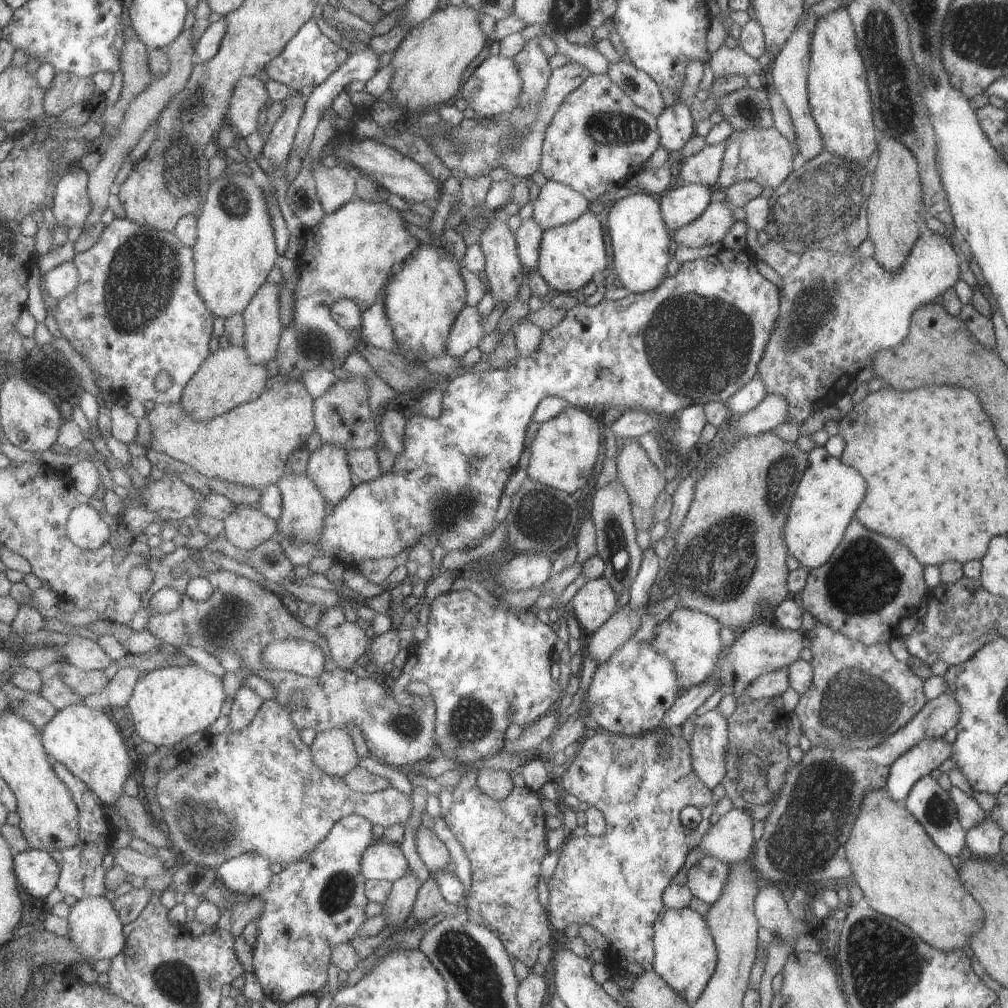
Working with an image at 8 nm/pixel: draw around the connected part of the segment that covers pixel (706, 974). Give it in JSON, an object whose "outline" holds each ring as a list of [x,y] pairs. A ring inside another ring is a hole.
{"outline":[[[689,906],[680,910],[665,908],[655,922],[654,948],[654,972],[663,977],[691,1007],[704,992],[718,964],[717,948],[707,919]]]}

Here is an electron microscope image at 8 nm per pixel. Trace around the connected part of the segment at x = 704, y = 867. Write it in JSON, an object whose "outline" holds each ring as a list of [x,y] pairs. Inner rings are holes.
{"outline":[[[704,857],[686,870],[688,874],[688,888],[696,898],[714,904],[728,882],[730,868],[725,862],[720,862],[714,857]]]}

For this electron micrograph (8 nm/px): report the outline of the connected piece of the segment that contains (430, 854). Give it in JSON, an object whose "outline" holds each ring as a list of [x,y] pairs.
{"outline":[[[421,824],[416,832],[416,841],[424,862],[434,874],[450,866],[453,858],[452,851],[435,830]]]}

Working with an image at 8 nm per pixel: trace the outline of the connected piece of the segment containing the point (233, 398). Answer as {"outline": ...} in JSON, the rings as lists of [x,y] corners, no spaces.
{"outline":[[[229,344],[211,354],[211,357],[203,364],[203,368],[185,389],[182,404],[192,418],[214,420],[218,416],[224,416],[236,410],[242,404],[250,404],[258,400],[268,390],[270,380],[268,364],[254,366],[247,348]]]}

